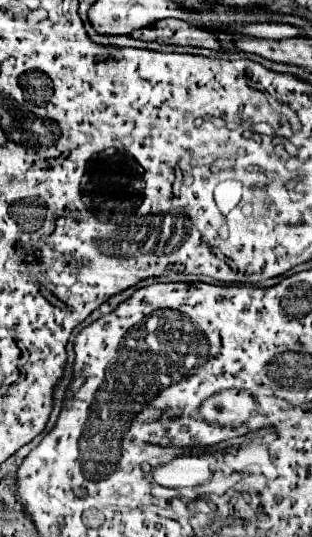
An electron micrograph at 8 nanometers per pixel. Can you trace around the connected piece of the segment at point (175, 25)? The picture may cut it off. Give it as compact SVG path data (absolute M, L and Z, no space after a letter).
M175 18L157 20L153 26L131 32L131 36L139 40L157 40L165 44L183 44L183 46L189 44L189 46L201 46L201 48L211 48L211 50L221 48L219 38L211 30L197 28L193 24L187 24Z

